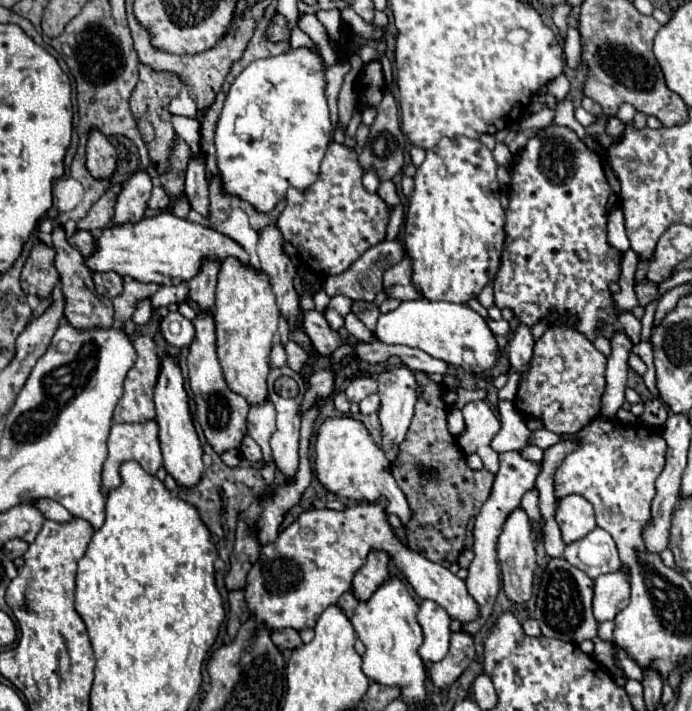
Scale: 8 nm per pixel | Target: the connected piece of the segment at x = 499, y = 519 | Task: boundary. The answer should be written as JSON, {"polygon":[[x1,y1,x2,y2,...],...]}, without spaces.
{"polygon":[[509,451,509,453,501,453,499,455,499,473,495,475,493,481,493,489,491,495,487,497,485,505,481,507,481,513,475,517,475,527,473,527,473,561,469,565,469,577,467,577,467,589,469,595,479,603,481,607,481,619,463,625,463,631,467,631,469,635,475,635,481,625,485,623,485,619,491,615,495,597,499,593,499,563,497,563,497,539,501,535,503,523,509,517,509,513,513,513,513,509,519,509,521,505,521,497,525,495,525,491,535,487,535,479,537,473,541,471,541,461,531,461,525,459,519,451]]}

